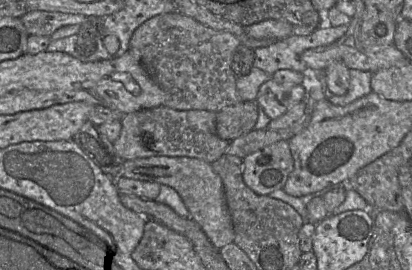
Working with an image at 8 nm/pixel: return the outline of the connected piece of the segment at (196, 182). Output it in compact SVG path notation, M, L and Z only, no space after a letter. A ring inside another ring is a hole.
M168 156L125 160L121 177L156 182L173 188L186 206L189 217L201 227L217 249L234 241L234 229L226 205L223 183L210 163L198 158Z

